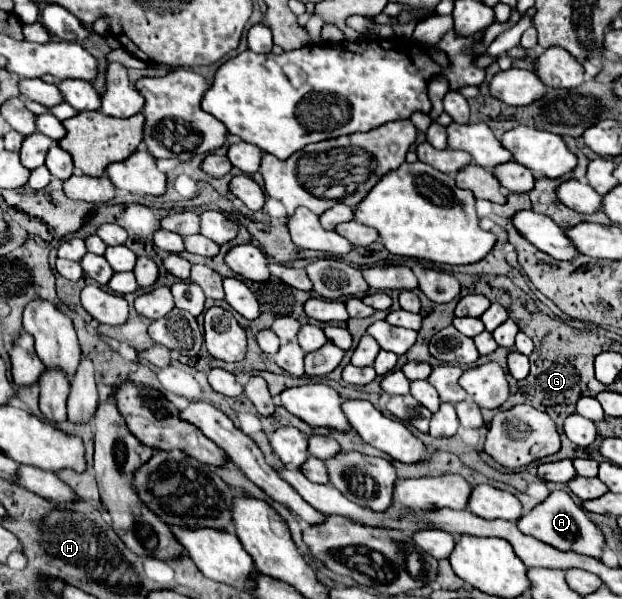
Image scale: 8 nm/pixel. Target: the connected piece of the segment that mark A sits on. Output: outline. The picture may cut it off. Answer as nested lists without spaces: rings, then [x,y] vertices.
[[[566,491],[550,493],[546,501],[542,501],[530,513],[520,517],[520,521],[516,521],[516,525],[524,535],[536,537],[538,541],[542,541],[546,545],[552,545],[560,551],[574,551],[574,553],[580,553],[580,555],[588,555],[588,557],[594,557],[594,559],[602,557],[604,543],[606,543],[606,537],[604,537],[602,529],[596,527],[590,521],[586,511],[582,507],[578,507],[572,501],[570,493],[566,493]]]

